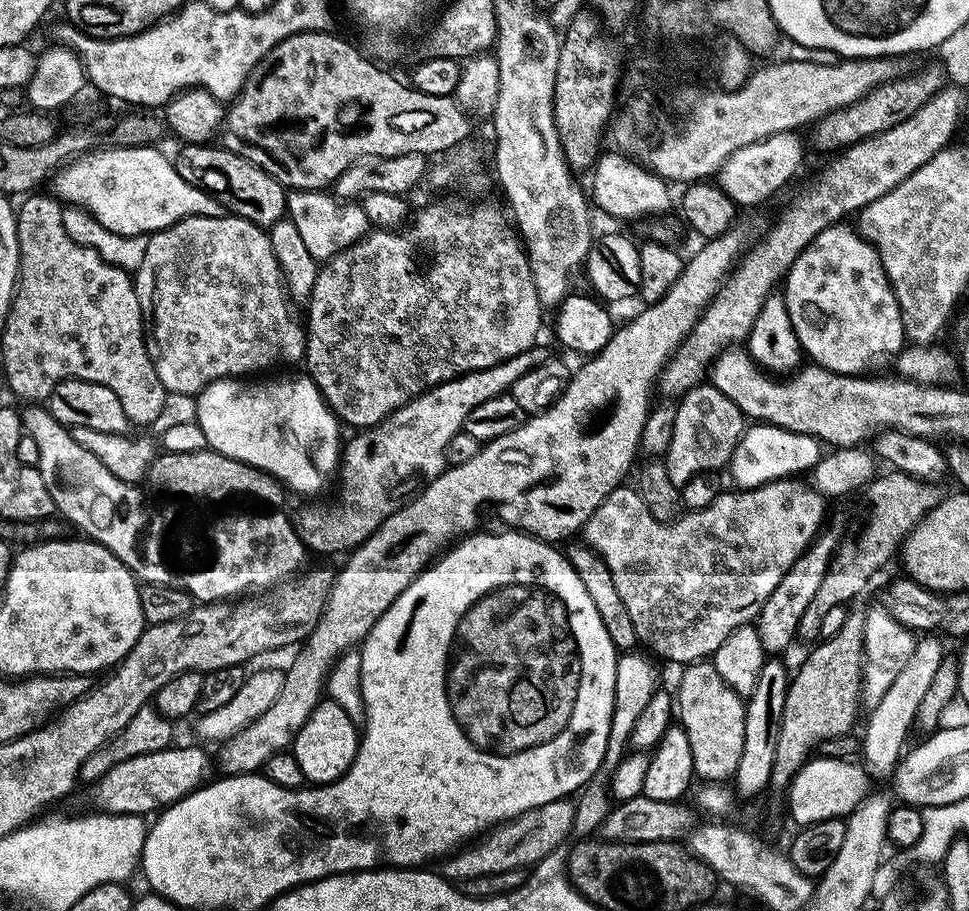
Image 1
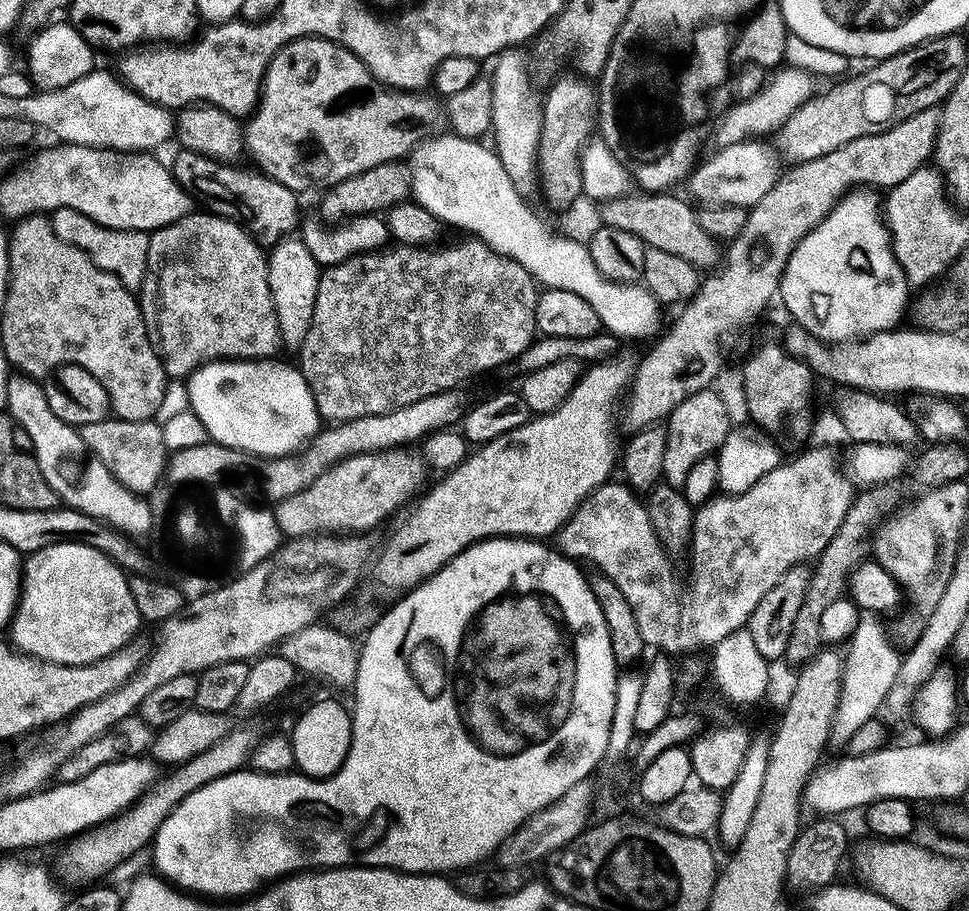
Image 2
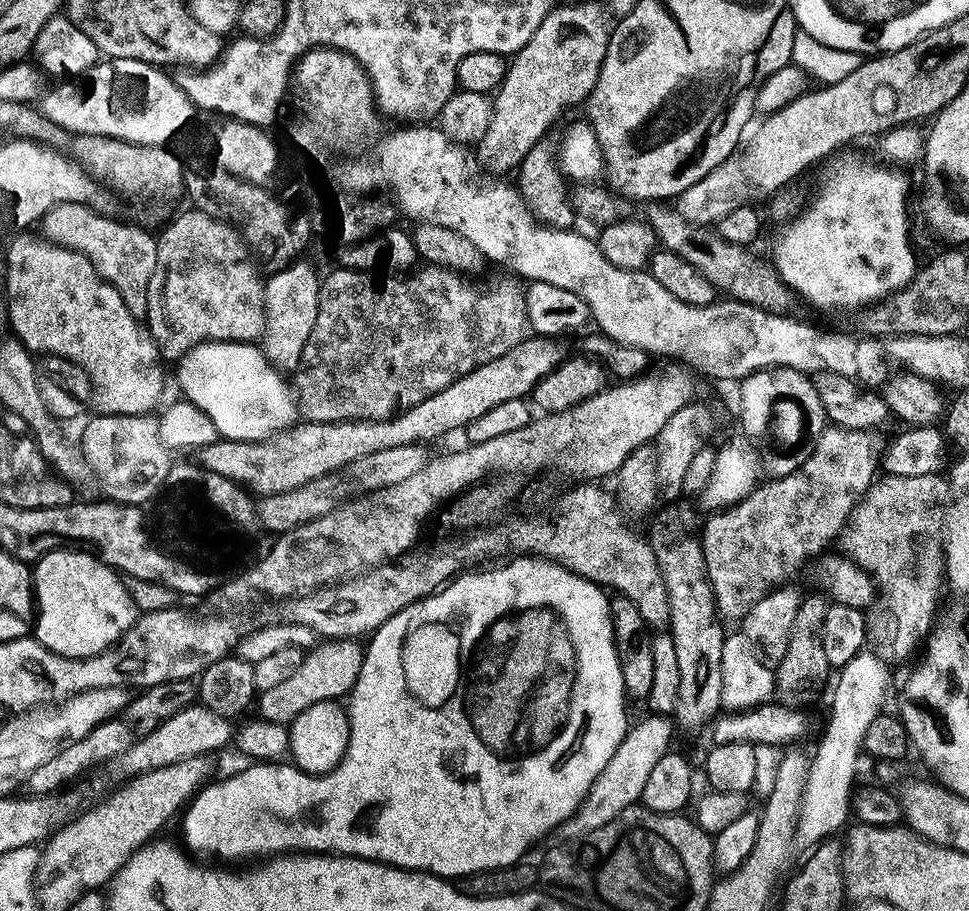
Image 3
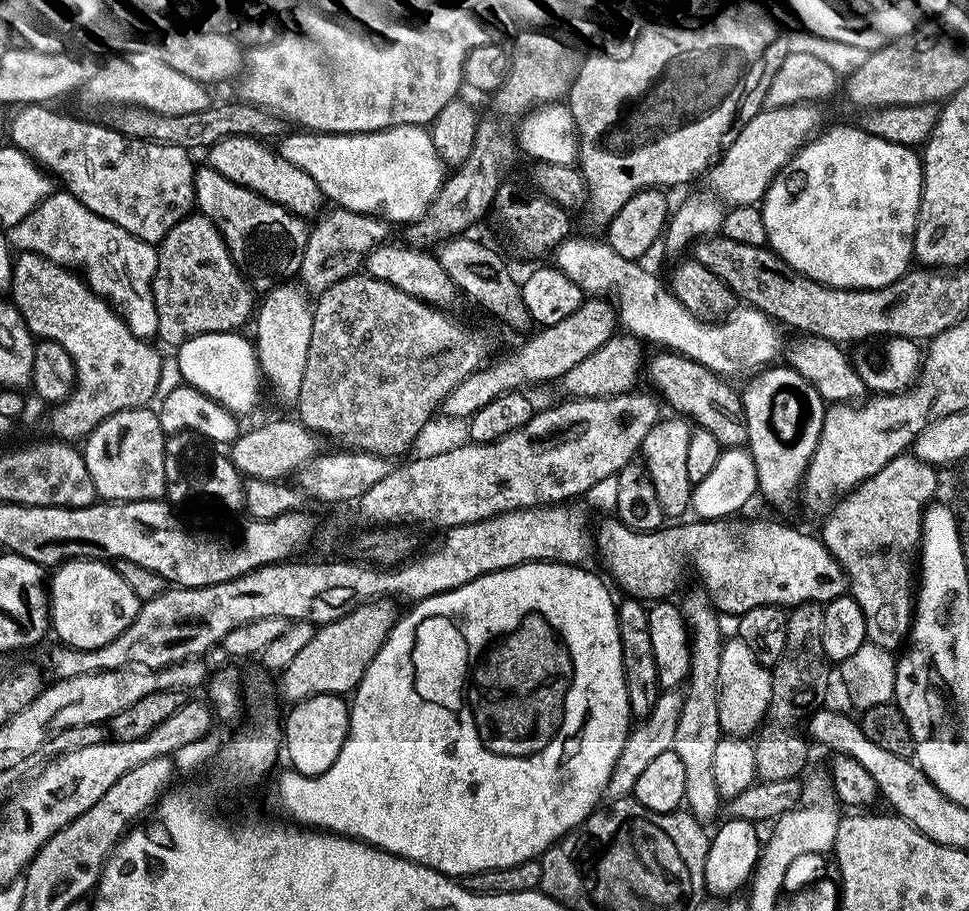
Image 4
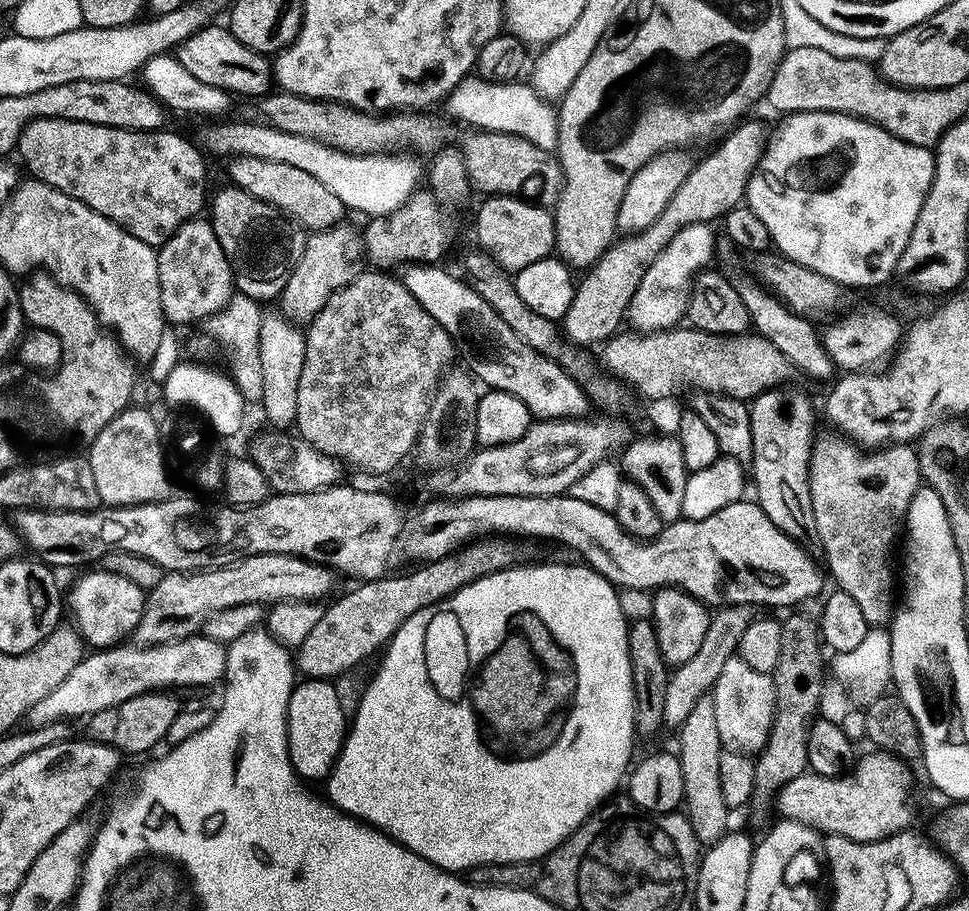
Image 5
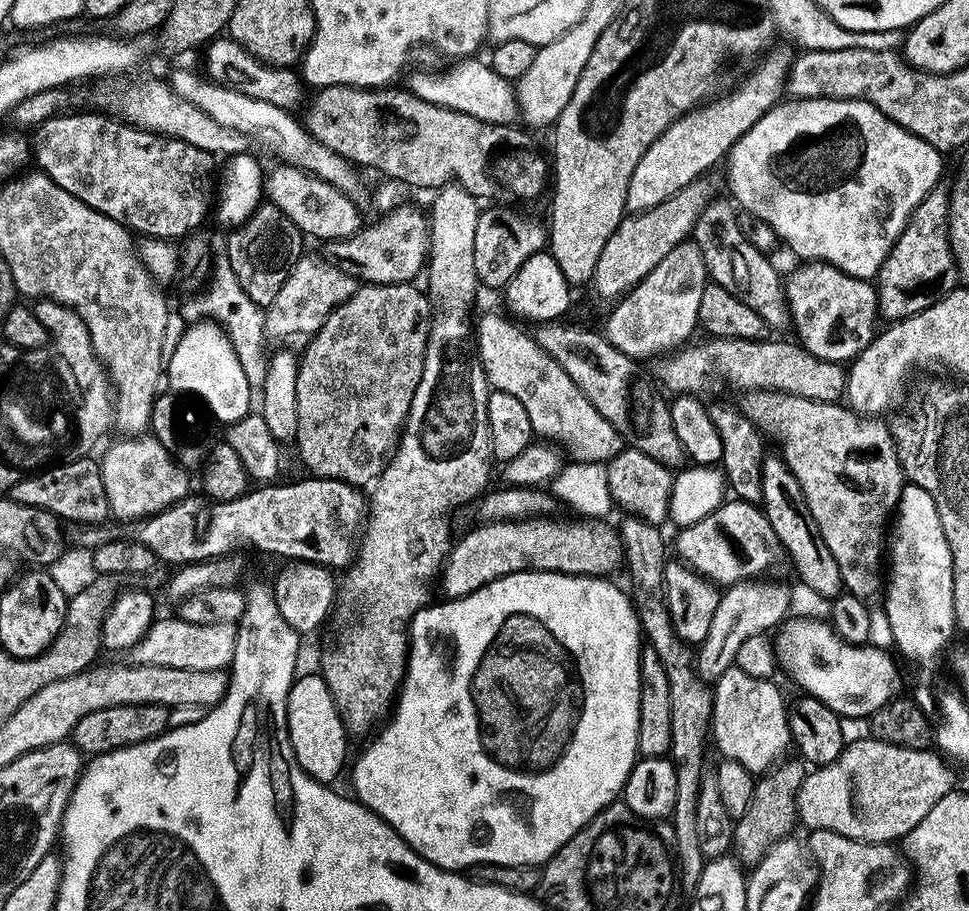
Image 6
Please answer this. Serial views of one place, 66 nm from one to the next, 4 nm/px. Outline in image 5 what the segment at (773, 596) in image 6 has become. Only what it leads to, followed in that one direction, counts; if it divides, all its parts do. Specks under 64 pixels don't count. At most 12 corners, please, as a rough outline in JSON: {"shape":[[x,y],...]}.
{"shape":[[721,608],[699,650],[669,675],[663,725],[679,729],[737,653],[754,619]]}

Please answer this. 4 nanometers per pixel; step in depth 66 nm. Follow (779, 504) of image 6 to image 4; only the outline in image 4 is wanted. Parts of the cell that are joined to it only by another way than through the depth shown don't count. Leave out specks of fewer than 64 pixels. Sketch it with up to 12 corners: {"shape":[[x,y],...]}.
{"shape":[[790,366],[742,388],[746,448],[772,504],[797,499],[826,402]]}

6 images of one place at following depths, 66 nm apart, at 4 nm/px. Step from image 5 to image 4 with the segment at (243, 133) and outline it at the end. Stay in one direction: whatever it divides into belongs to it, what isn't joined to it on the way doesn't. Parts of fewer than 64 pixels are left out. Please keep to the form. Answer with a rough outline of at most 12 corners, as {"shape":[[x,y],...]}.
{"shape":[[423,125],[276,151],[337,207],[409,224],[446,182]]}

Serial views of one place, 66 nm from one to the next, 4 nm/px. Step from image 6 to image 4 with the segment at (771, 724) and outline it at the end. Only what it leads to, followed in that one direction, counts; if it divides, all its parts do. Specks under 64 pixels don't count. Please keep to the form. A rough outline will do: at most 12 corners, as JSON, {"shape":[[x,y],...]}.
{"shape":[[723,641],[717,678],[721,733],[765,723],[770,668],[751,643]]}

